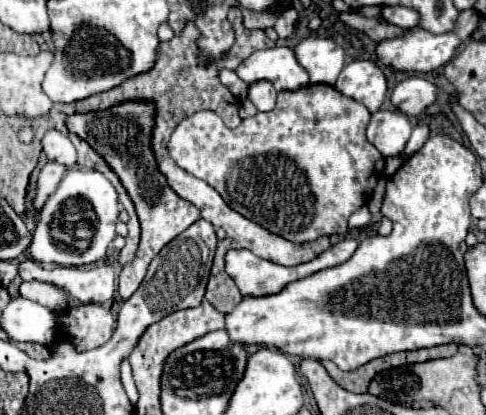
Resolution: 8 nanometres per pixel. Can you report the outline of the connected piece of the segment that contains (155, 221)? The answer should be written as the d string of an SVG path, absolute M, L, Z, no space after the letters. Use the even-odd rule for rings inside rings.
M128 100L116 106L110 106L106 110L98 112L86 112L86 114L72 114L66 118L68 132L78 134L84 142L88 142L112 168L112 172L118 176L122 186L126 188L130 200L134 202L142 238L138 252L130 264L126 264L120 272L118 282L118 294L122 300L128 300L136 288L140 286L148 264L152 258L178 234L182 234L188 226L192 226L200 218L200 210L182 200L168 184L166 176L160 172L154 150L152 150L152 132L154 132L154 116L156 106L148 100Z

